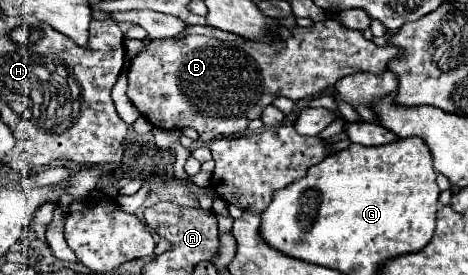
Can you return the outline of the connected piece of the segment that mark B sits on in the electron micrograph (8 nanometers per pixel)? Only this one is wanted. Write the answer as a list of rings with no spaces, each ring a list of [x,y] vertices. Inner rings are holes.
[[[335,19],[313,23],[311,27],[281,27],[281,43],[255,43],[229,31],[221,31],[209,25],[193,25],[193,35],[181,35],[173,39],[149,41],[149,45],[131,59],[127,73],[129,89],[127,97],[141,111],[149,123],[161,129],[185,129],[193,127],[201,141],[213,141],[223,137],[237,137],[247,131],[247,125],[261,115],[261,111],[277,97],[289,97],[293,101],[315,97],[329,91],[339,79],[353,73],[381,75],[387,71],[389,61],[397,59],[403,49],[397,45],[377,47],[367,41],[361,31],[349,31]]]

